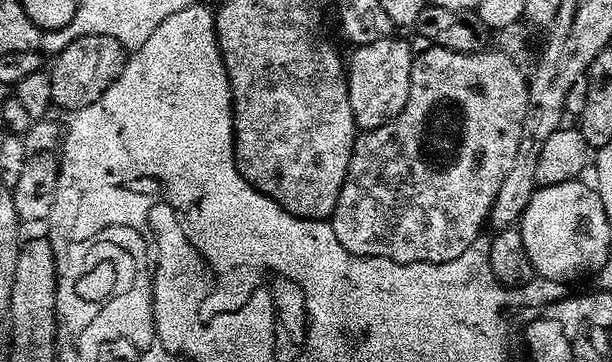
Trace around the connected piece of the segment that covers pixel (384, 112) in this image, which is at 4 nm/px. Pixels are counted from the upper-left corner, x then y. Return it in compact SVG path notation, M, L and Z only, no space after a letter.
M389 38L373 44L362 44L350 56L347 65L350 106L354 106L357 129L373 132L387 124L393 124L406 110L412 85L412 61L414 51L404 40Z

